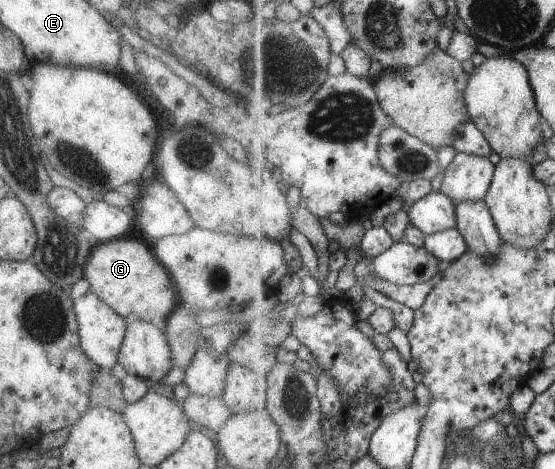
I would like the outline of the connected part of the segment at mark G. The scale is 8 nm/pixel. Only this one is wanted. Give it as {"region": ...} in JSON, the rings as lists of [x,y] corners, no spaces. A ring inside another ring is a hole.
{"region":[[[123,236],[98,242],[88,256],[83,278],[90,284],[90,289],[99,300],[127,323],[145,321],[161,325],[179,305],[170,275],[164,266],[157,262],[153,252],[135,238]]]}

